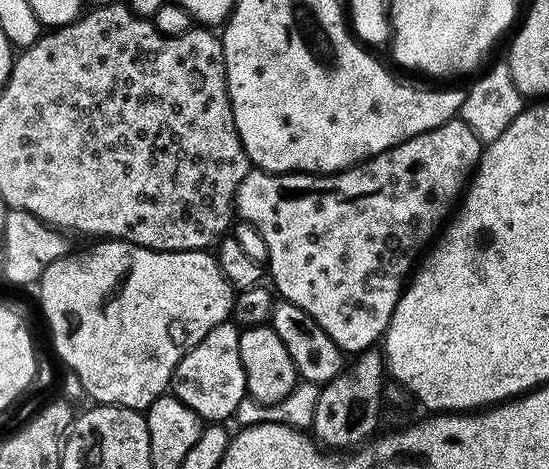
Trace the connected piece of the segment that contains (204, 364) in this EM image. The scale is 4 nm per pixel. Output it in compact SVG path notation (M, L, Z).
M231 321L209 329L202 341L185 353L171 379L170 390L175 396L211 425L227 421L223 419L229 418L242 405L243 399L248 398L245 365L241 365L239 332L240 328Z

